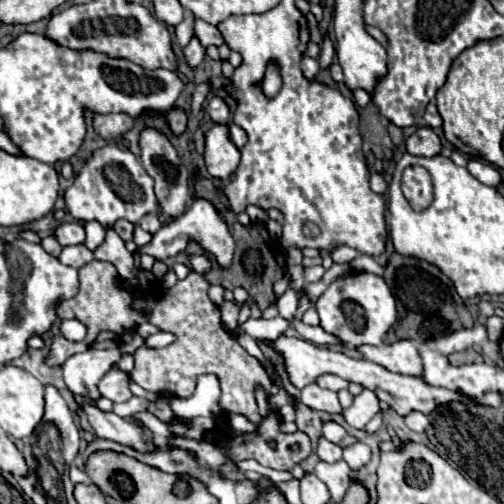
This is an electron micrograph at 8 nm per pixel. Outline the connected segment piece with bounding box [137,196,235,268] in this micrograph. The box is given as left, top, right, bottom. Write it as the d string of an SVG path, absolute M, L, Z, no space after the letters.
M195 196L193 204L185 210L183 216L175 218L171 224L163 226L159 232L155 232L149 244L139 246L139 248L137 248L137 254L151 254L156 260L163 261L165 258L169 258L169 256L175 256L175 254L183 252L183 250L187 248L187 242L189 242L189 240L201 244L201 248L203 248L207 254L211 254L211 256L217 259L221 268L229 268L231 265L235 252L233 236L231 236L231 232L229 232L229 228L227 228L227 224L225 224L225 220L221 218L219 210L217 210L209 200L205 200L205 198L201 198L201 196Z

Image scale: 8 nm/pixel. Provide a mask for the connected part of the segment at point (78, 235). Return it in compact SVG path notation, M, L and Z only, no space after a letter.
M79 222L61 224L55 230L55 236L57 236L61 246L71 246L71 244L83 244L85 242L85 230L83 230L83 224L79 224Z

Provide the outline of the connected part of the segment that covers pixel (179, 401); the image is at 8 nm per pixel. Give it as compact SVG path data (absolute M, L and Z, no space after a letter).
M205 374L205 376L199 376L193 396L173 398L171 408L175 410L175 414L183 418L197 418L197 416L213 418L221 412L219 396L221 396L219 378L215 374Z

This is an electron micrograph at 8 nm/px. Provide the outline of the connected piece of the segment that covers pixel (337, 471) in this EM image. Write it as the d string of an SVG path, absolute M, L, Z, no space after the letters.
M319 462L315 468L317 478L321 478L321 482L325 482L331 500L333 502L341 502L349 484L351 484L351 468L347 466L347 462L335 462L335 464L327 464L327 462Z

